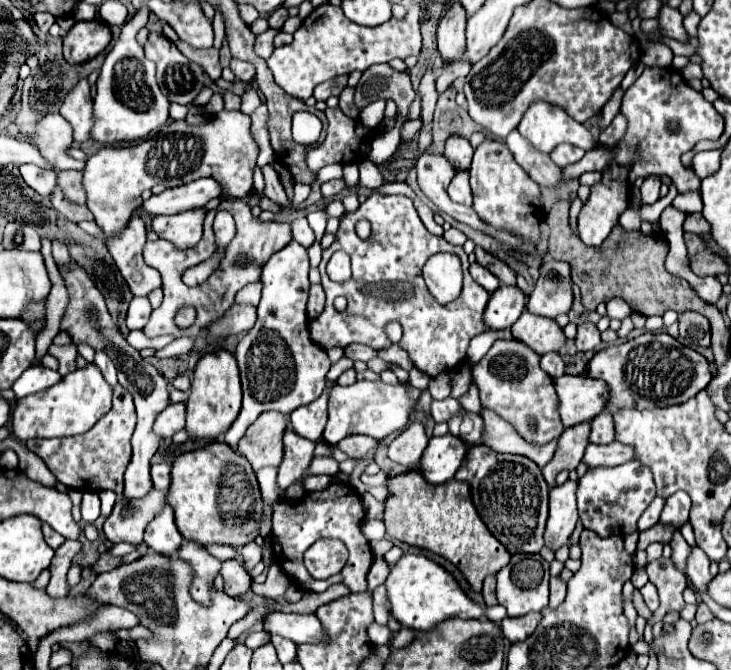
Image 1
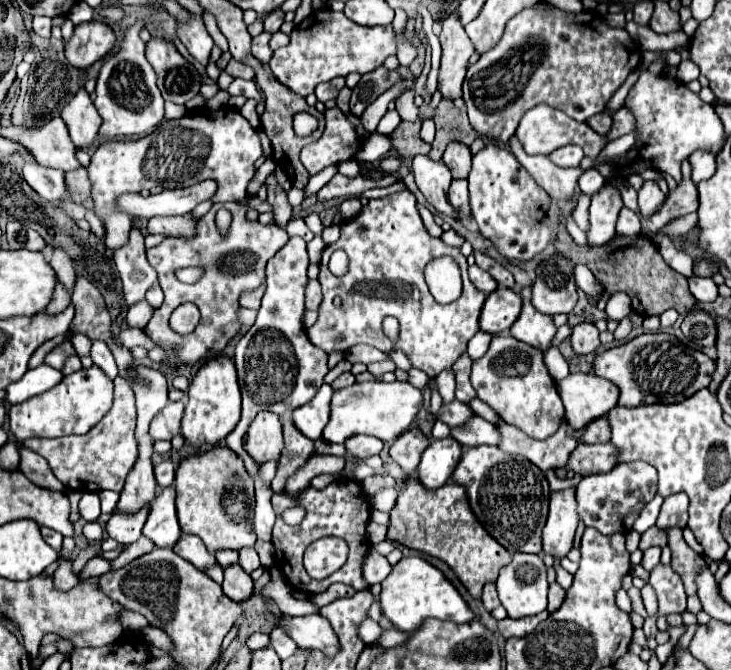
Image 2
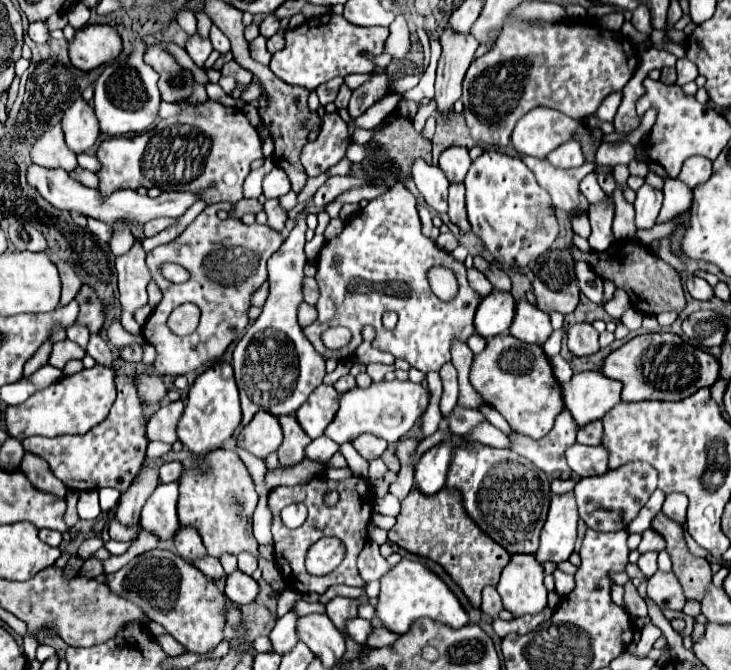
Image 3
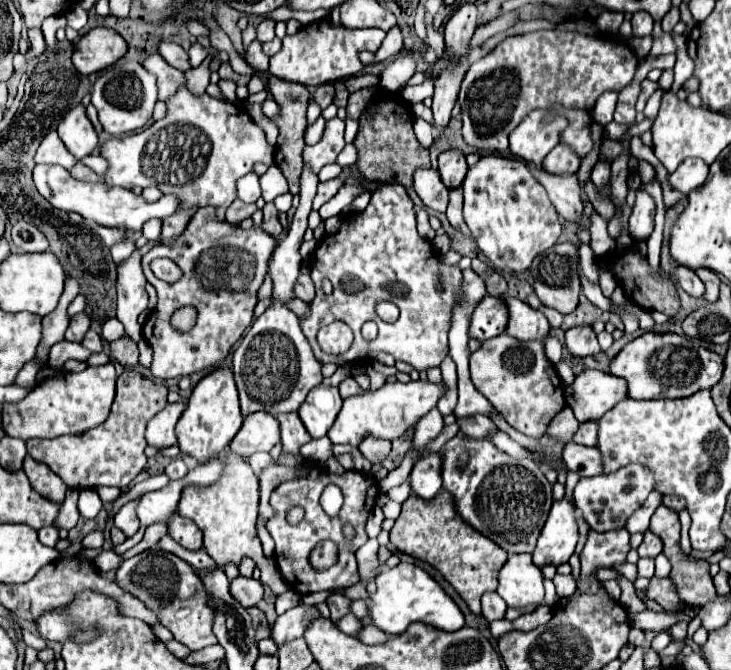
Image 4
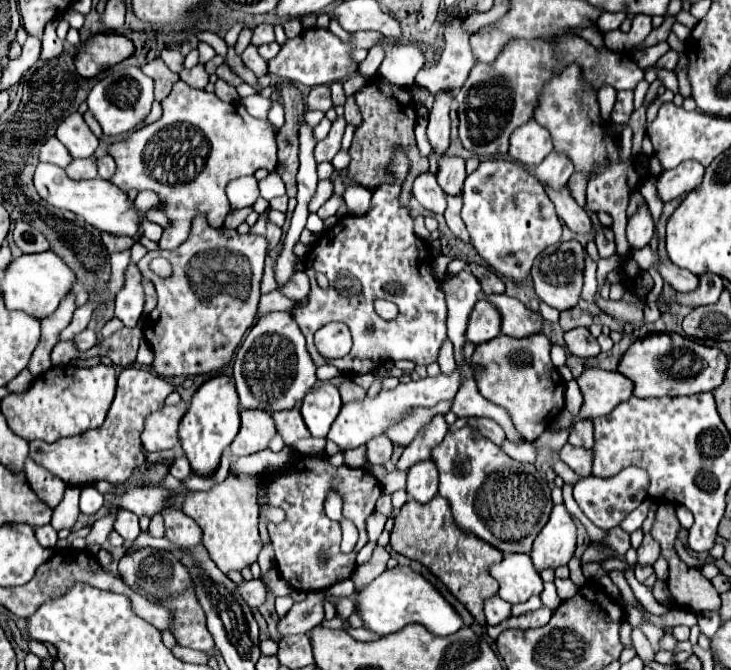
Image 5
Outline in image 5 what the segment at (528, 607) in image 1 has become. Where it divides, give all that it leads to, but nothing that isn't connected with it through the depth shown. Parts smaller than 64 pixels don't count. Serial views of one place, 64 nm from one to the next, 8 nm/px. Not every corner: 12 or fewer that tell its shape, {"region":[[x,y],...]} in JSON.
{"region":[[504,554],[490,566],[498,596],[510,604],[542,592],[528,554]]}

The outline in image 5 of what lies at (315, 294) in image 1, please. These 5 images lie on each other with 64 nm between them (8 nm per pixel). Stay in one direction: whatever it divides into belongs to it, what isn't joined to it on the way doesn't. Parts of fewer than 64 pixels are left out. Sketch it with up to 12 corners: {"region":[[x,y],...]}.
{"region":[[294,272],[292,280],[280,288],[290,300],[306,298],[310,284],[304,272]]}

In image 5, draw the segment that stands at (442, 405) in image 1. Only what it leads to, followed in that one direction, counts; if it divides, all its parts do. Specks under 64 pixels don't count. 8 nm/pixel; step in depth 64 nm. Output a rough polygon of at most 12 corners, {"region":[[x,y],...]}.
{"region":[[470,418],[470,426],[478,426],[488,440],[502,446],[504,428],[488,418]]}

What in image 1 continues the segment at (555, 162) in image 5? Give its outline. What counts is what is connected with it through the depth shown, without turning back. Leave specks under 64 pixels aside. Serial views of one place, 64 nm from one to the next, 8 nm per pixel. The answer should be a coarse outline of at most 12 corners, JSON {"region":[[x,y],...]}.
{"region":[[560,144],[550,152],[558,166],[576,164],[584,156],[582,148]]}

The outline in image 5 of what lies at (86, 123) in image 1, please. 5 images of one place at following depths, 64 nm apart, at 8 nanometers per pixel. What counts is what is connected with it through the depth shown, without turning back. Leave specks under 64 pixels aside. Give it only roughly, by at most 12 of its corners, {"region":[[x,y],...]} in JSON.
{"region":[[78,112],[64,118],[56,138],[74,158],[98,148]]}

